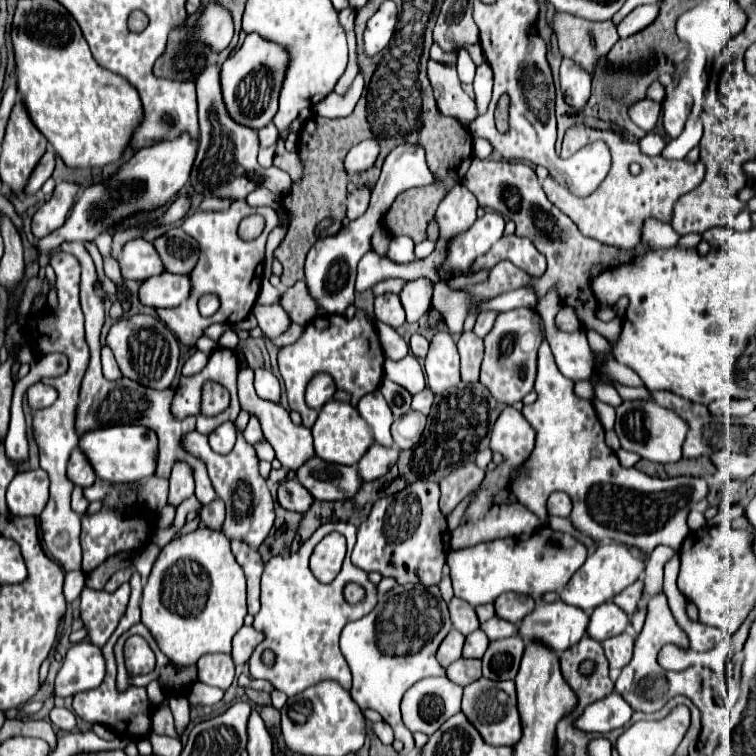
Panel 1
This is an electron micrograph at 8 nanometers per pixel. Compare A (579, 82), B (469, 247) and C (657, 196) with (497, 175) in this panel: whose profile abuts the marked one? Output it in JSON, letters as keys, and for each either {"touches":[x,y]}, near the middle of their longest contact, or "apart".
{"A":"apart","B":{"touches":[500,214]},"C":{"touches":[581,232]}}

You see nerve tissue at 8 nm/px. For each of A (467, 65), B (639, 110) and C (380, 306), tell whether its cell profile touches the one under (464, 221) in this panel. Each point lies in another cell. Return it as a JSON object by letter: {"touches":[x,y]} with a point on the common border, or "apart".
{"A":"apart","B":"apart","C":"apart"}

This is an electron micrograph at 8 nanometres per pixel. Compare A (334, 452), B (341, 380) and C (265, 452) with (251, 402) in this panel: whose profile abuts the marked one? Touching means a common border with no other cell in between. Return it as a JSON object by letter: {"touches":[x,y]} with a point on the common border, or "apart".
{"A":{"touches":[312,442]},"B":{"touches":[305,426]},"C":{"touches":[271,446]}}

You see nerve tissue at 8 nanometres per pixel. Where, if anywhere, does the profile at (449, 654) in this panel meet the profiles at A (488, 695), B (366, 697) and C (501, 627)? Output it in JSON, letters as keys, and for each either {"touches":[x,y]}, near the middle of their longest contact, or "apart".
{"A":"apart","B":{"touches":[438,647]},"C":"apart"}

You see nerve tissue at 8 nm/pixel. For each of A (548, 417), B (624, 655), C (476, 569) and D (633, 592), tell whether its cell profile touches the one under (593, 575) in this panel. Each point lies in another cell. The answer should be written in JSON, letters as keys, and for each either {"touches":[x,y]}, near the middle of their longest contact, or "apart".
{"A":{"touches":[614,542]},"B":"apart","C":{"touches":[576,571]},"D":{"touches":[624,587]}}

